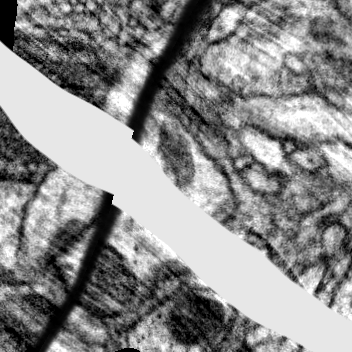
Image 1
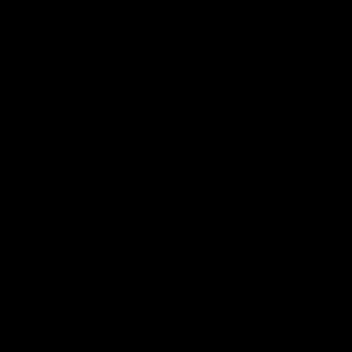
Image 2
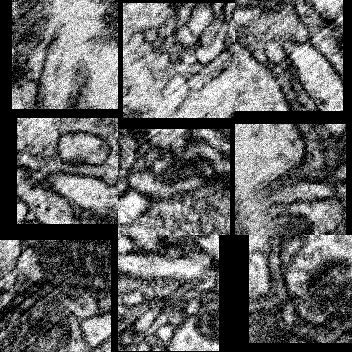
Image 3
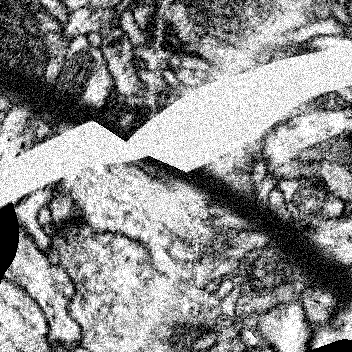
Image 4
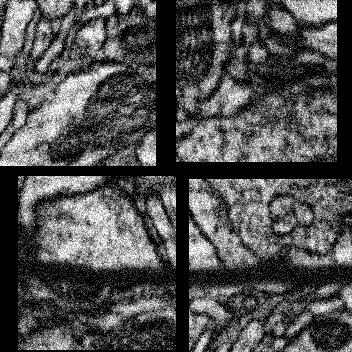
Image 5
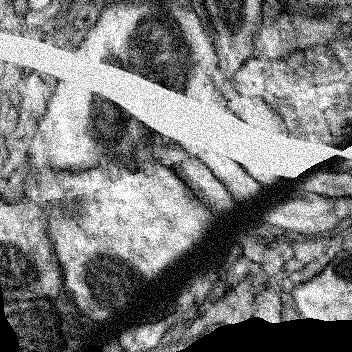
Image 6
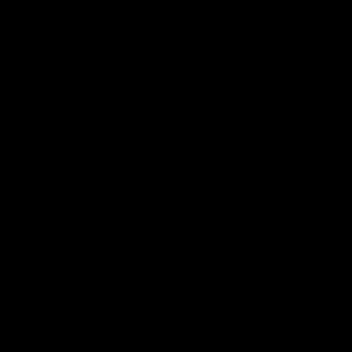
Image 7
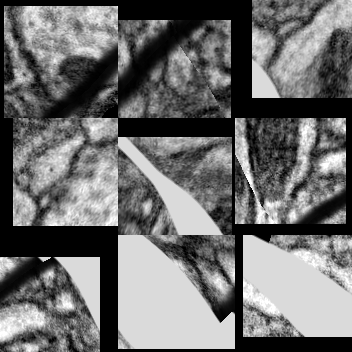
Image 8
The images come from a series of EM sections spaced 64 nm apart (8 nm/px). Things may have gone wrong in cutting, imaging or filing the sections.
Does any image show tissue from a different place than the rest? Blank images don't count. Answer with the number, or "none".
4

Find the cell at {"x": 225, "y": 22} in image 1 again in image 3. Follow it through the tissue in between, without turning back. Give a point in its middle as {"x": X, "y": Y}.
{"x": 133, "y": 204}

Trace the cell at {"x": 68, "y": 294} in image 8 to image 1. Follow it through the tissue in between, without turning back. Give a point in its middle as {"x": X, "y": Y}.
{"x": 305, "y": 158}

